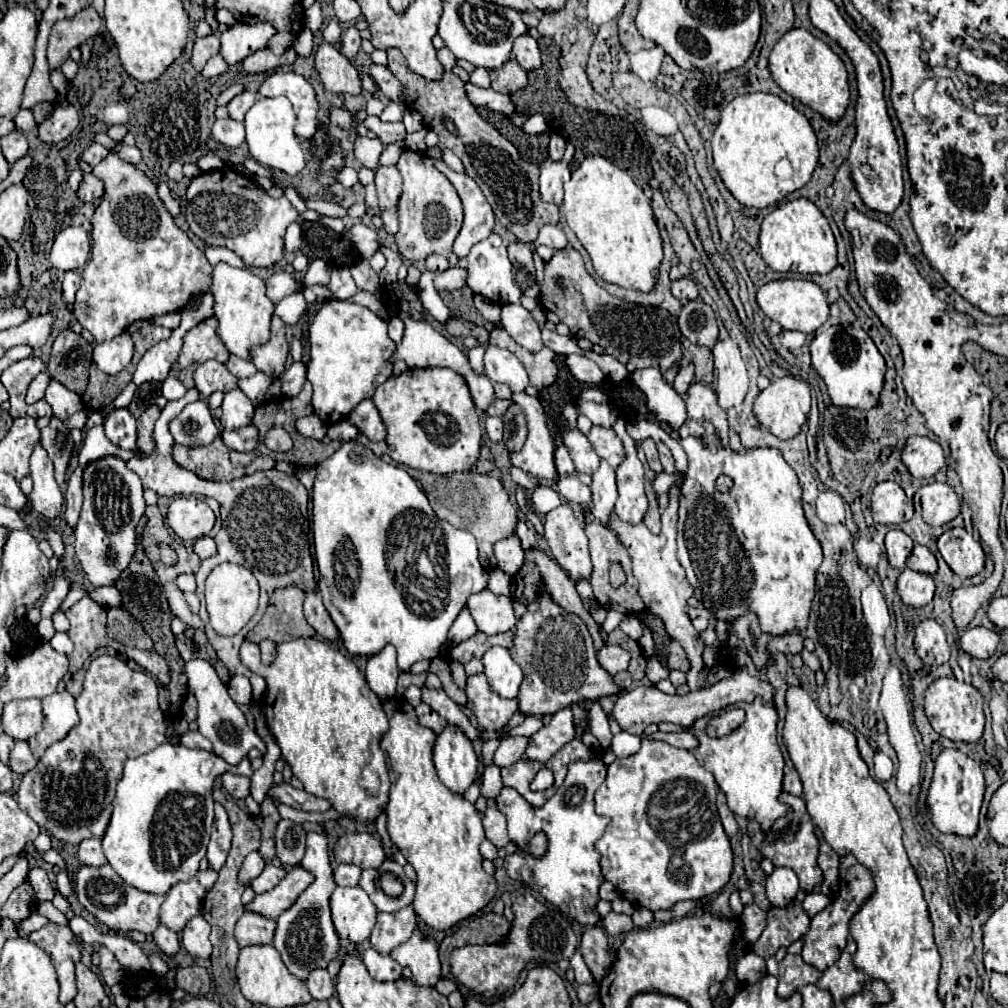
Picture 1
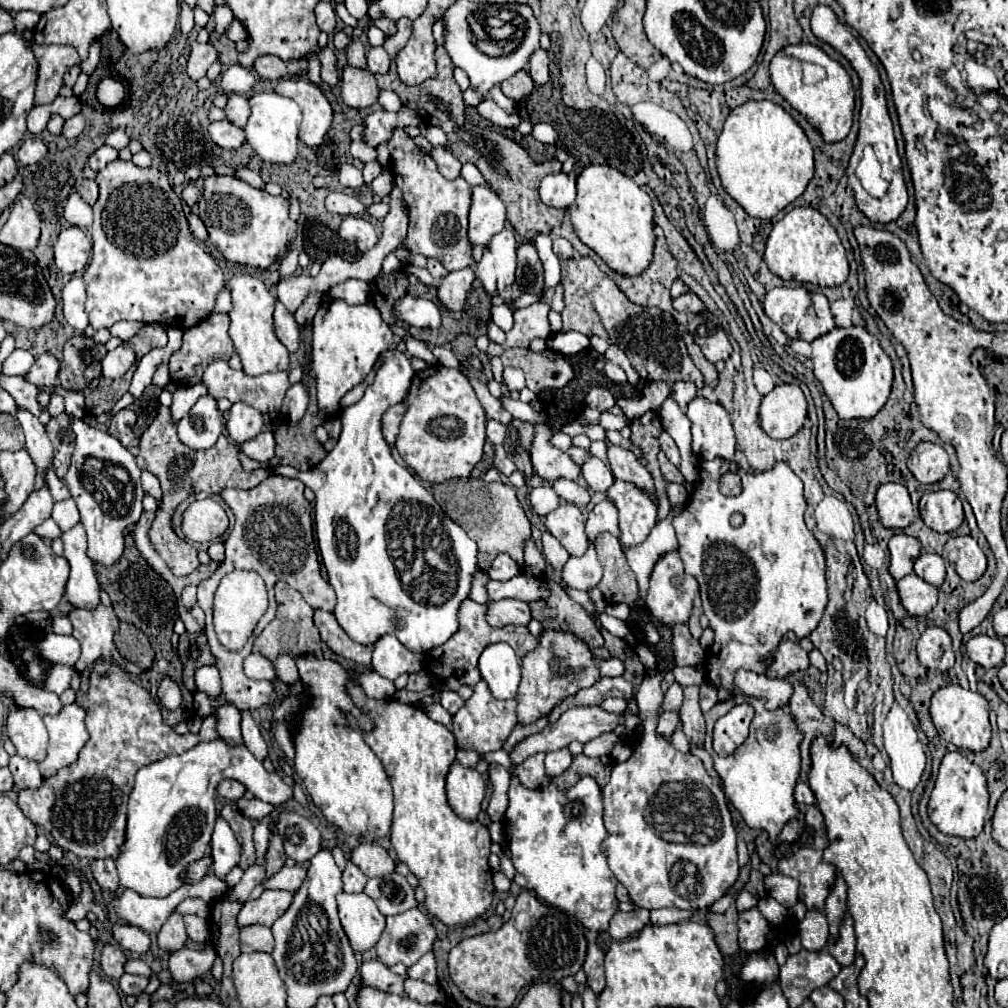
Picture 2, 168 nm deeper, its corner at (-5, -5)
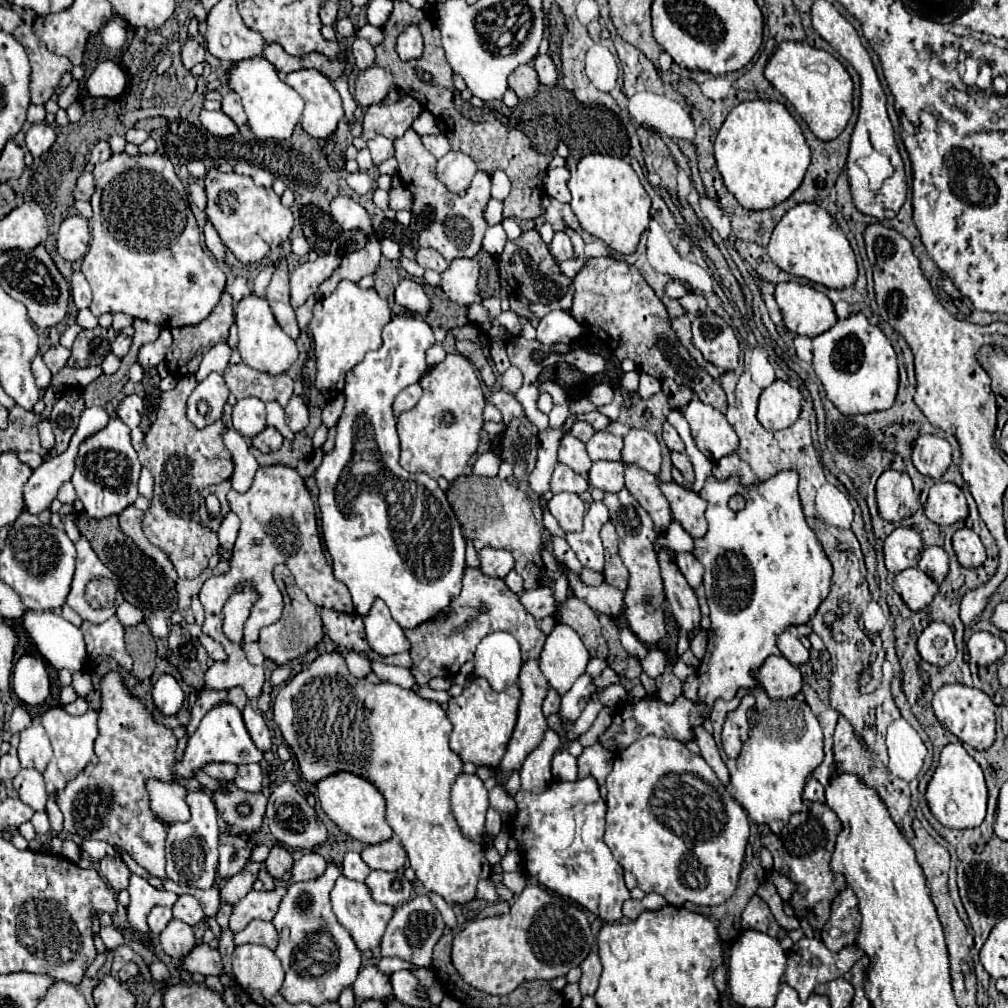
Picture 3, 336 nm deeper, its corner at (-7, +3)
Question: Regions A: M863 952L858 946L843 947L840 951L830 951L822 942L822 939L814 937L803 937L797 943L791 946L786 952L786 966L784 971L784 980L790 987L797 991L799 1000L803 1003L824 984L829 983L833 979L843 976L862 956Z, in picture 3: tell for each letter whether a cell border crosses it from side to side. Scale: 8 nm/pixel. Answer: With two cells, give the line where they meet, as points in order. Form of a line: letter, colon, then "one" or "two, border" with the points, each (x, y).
A: one

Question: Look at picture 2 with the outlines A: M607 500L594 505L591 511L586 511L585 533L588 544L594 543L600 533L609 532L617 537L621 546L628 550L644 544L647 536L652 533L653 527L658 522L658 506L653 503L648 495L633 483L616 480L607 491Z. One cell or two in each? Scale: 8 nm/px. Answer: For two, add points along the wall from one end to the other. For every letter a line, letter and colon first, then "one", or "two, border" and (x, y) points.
A: two, border (607, 500), (617, 511), (618, 537)

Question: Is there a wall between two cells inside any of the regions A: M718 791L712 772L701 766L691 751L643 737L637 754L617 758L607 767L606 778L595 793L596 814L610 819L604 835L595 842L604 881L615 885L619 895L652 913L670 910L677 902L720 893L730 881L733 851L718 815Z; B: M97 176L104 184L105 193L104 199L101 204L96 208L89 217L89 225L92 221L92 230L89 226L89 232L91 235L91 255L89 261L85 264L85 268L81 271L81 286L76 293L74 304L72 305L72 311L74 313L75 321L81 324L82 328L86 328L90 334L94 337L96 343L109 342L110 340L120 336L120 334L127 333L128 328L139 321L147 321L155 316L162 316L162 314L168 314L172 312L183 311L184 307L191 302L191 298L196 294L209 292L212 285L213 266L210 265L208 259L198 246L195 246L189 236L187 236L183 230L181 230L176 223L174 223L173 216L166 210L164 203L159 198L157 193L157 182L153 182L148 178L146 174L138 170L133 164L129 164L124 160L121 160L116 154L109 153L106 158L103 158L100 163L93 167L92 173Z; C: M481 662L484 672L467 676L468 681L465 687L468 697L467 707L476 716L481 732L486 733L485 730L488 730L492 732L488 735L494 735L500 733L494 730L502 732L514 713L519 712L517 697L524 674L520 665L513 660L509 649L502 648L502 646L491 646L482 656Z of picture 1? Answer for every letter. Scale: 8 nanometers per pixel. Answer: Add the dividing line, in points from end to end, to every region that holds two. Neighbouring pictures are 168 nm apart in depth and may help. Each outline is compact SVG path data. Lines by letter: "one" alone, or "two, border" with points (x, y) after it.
A: one
B: one
C: two, border (483, 672), (488, 685), (501, 697), (516, 699)

